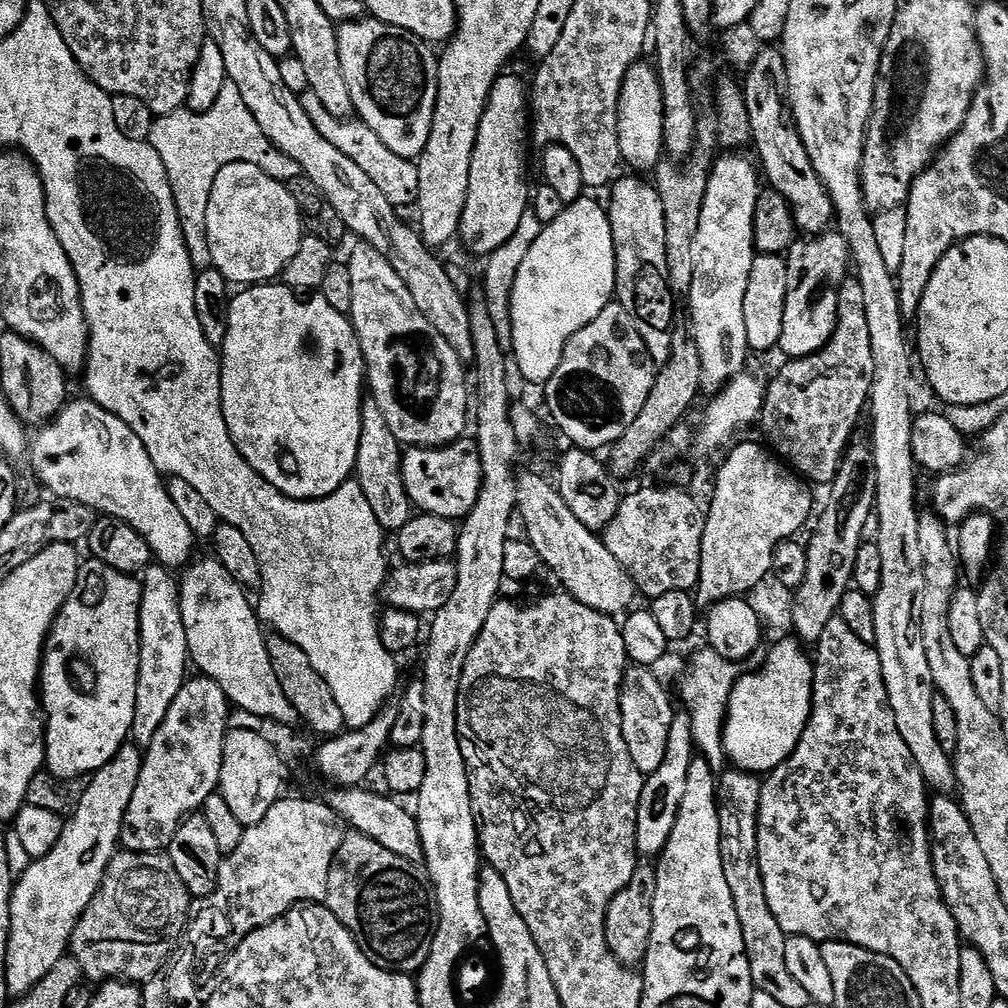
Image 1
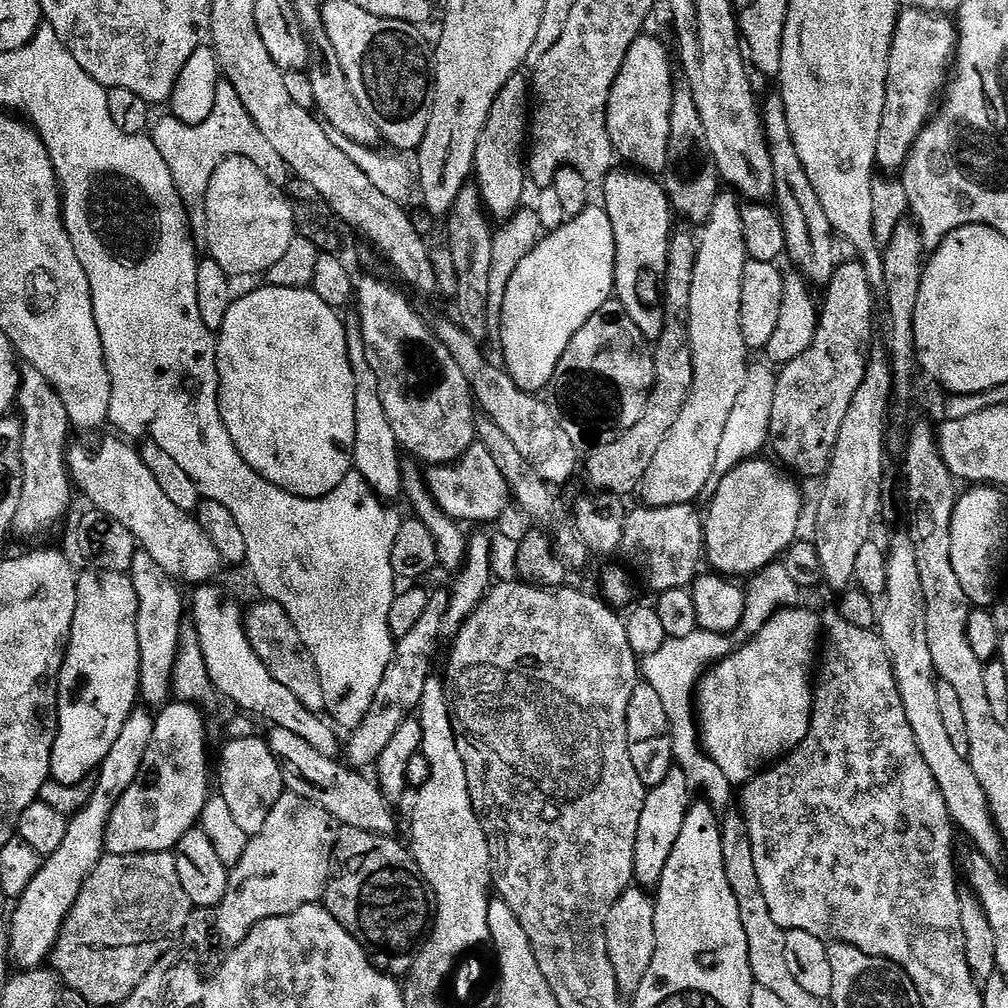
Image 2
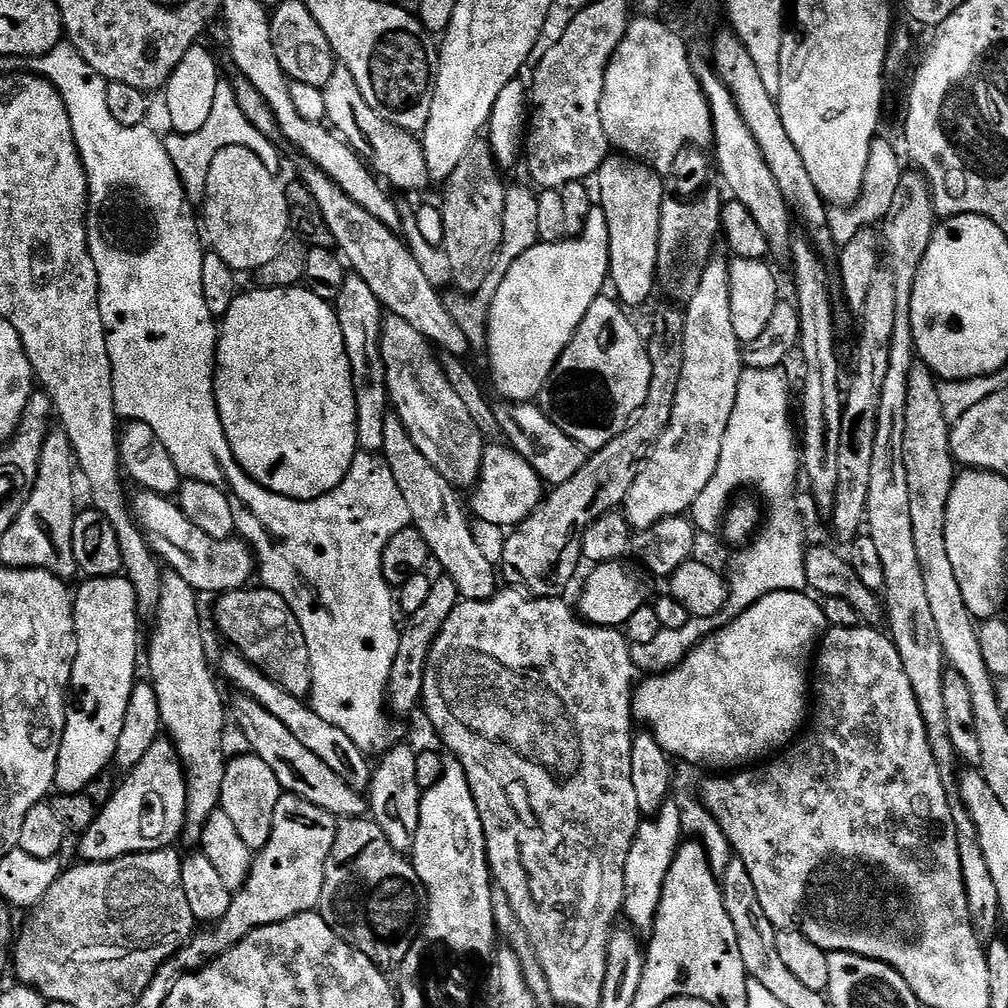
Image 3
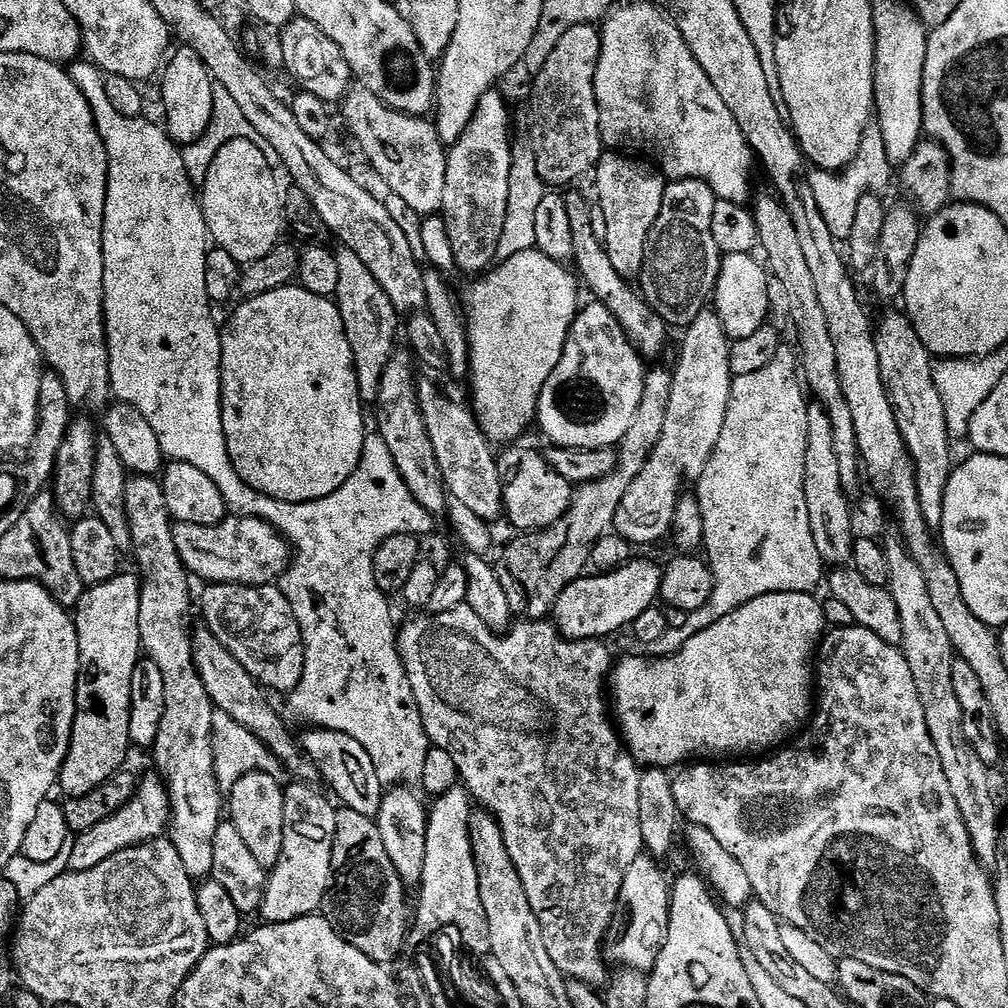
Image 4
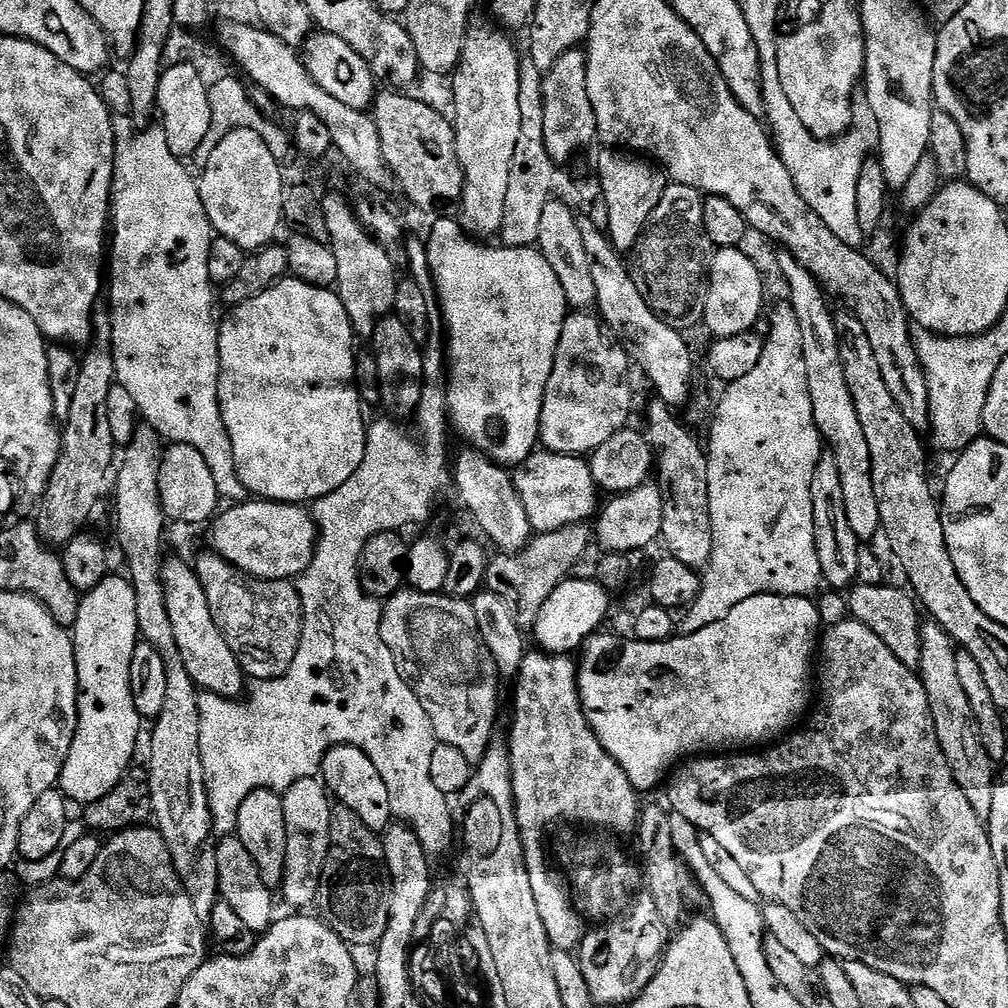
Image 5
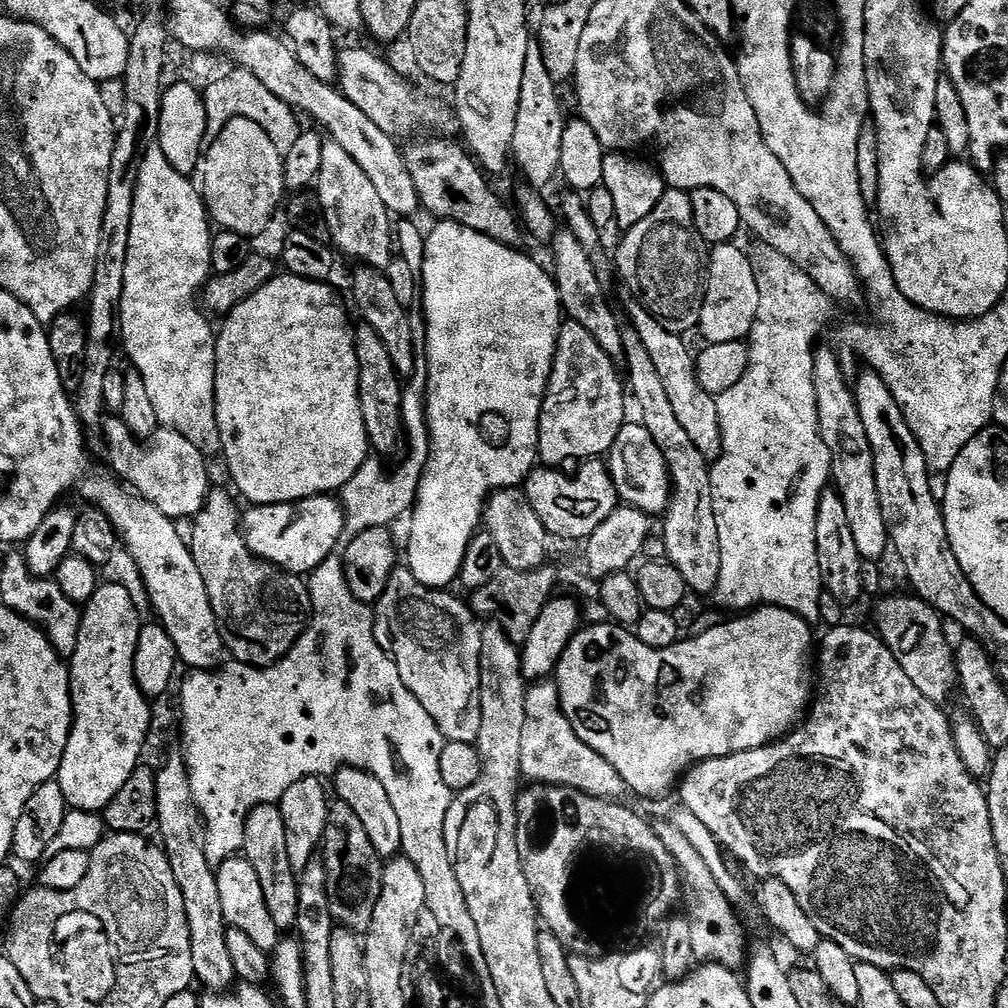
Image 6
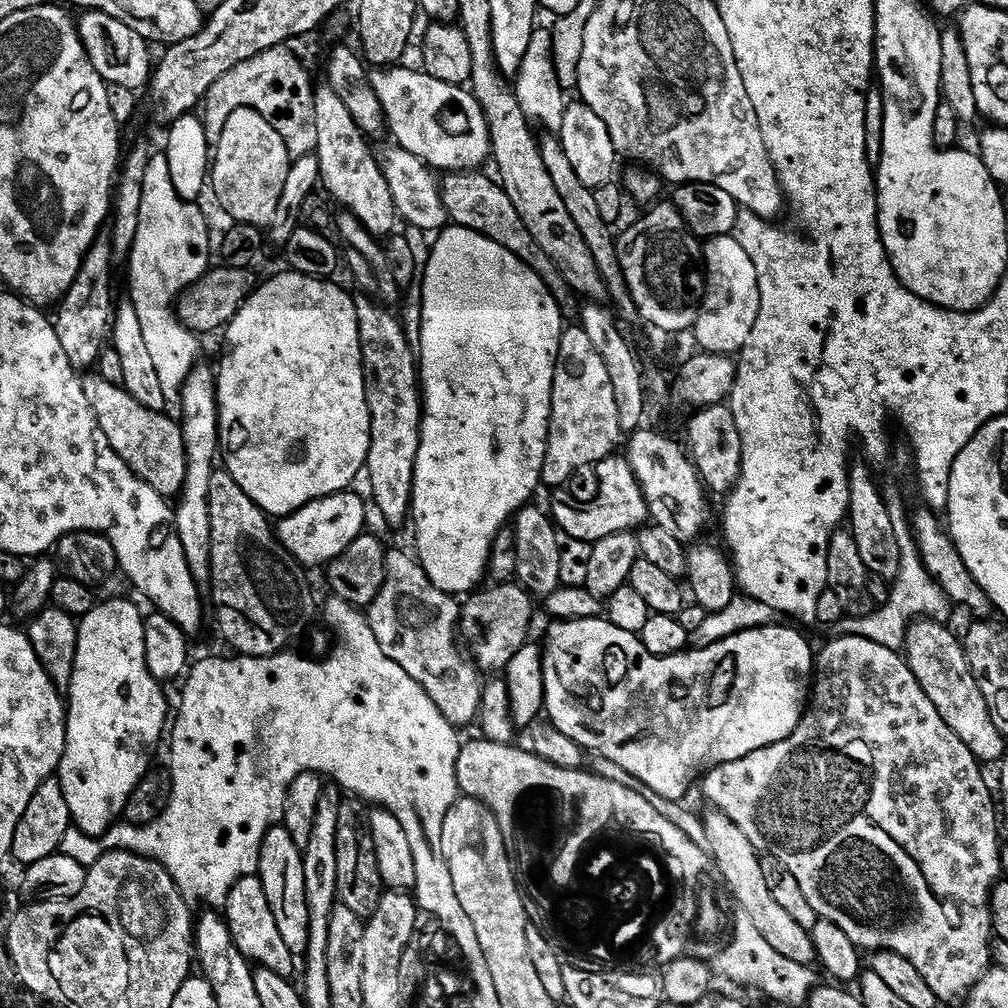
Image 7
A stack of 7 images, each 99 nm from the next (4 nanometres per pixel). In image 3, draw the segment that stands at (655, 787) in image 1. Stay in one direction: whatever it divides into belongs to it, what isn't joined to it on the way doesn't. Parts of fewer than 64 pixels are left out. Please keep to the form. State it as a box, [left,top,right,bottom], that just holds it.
[623,798,683,933]

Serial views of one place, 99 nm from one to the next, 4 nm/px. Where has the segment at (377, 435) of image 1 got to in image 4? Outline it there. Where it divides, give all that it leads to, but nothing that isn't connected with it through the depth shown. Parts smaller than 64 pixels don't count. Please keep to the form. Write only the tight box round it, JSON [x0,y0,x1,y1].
[334,247,402,405]

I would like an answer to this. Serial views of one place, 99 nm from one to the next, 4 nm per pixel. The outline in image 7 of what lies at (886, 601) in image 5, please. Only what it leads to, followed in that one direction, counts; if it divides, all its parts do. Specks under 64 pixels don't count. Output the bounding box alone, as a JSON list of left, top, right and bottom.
[902,620,1006,765]

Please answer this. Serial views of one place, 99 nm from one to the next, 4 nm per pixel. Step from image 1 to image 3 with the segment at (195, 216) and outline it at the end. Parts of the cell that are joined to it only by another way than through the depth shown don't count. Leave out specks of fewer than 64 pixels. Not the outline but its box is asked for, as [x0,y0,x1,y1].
[163,78,280,202]

